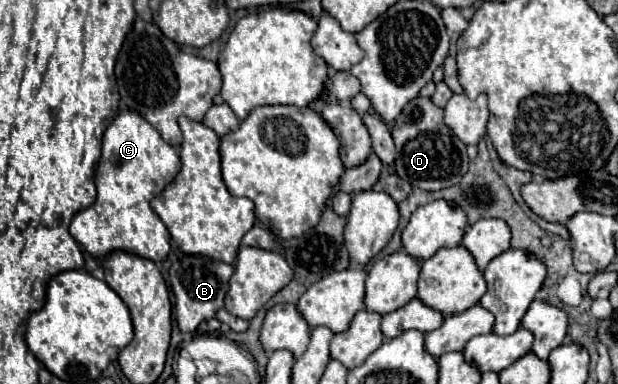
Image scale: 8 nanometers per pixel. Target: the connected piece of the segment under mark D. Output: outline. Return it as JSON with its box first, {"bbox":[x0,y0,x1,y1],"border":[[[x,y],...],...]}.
{"bbox":[391,98,469,190],"border":[[[413,98],[413,102],[409,102],[401,112],[399,120],[395,120],[391,134],[397,146],[393,168],[411,186],[421,190],[441,190],[463,178],[469,164],[465,144],[459,138],[453,138],[449,126],[443,124],[443,108],[433,104],[431,98]]]}

